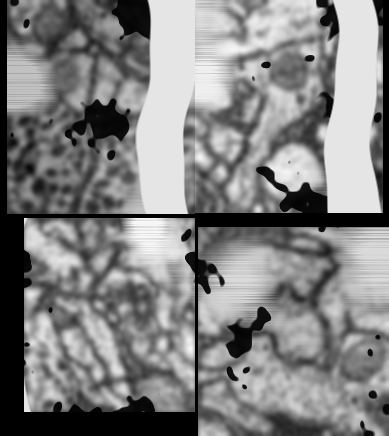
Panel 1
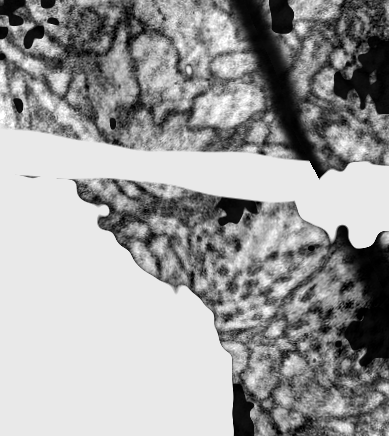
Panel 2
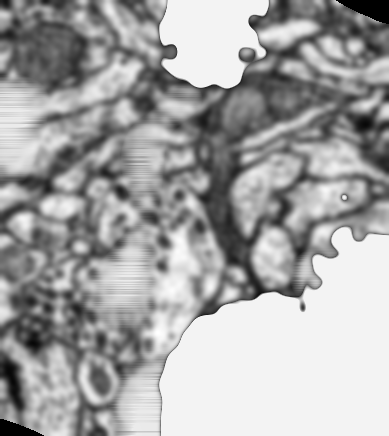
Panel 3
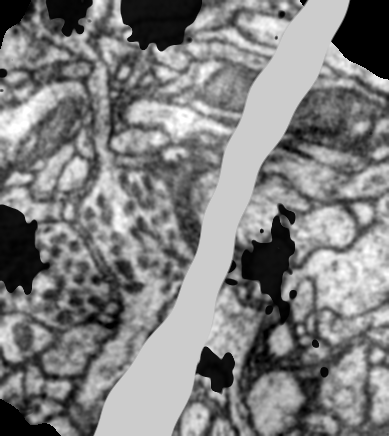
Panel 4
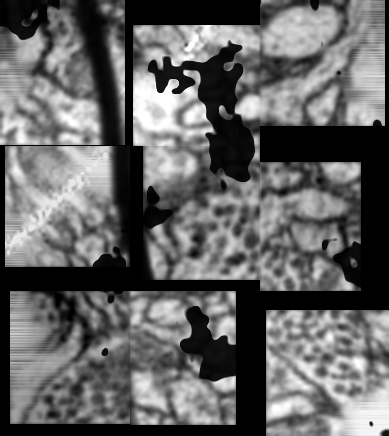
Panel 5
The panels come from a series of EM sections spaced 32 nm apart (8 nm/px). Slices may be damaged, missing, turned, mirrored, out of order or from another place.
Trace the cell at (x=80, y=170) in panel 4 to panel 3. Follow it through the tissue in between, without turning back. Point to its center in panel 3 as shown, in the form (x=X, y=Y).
(x=64, y=207)

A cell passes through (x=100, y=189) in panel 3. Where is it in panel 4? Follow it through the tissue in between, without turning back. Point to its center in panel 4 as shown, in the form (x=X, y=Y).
(x=83, y=140)

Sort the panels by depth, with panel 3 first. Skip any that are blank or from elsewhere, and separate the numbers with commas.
3, 2, 1, 5, 4

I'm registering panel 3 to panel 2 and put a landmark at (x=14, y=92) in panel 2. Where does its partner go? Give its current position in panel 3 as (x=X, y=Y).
(x=346, y=83)

